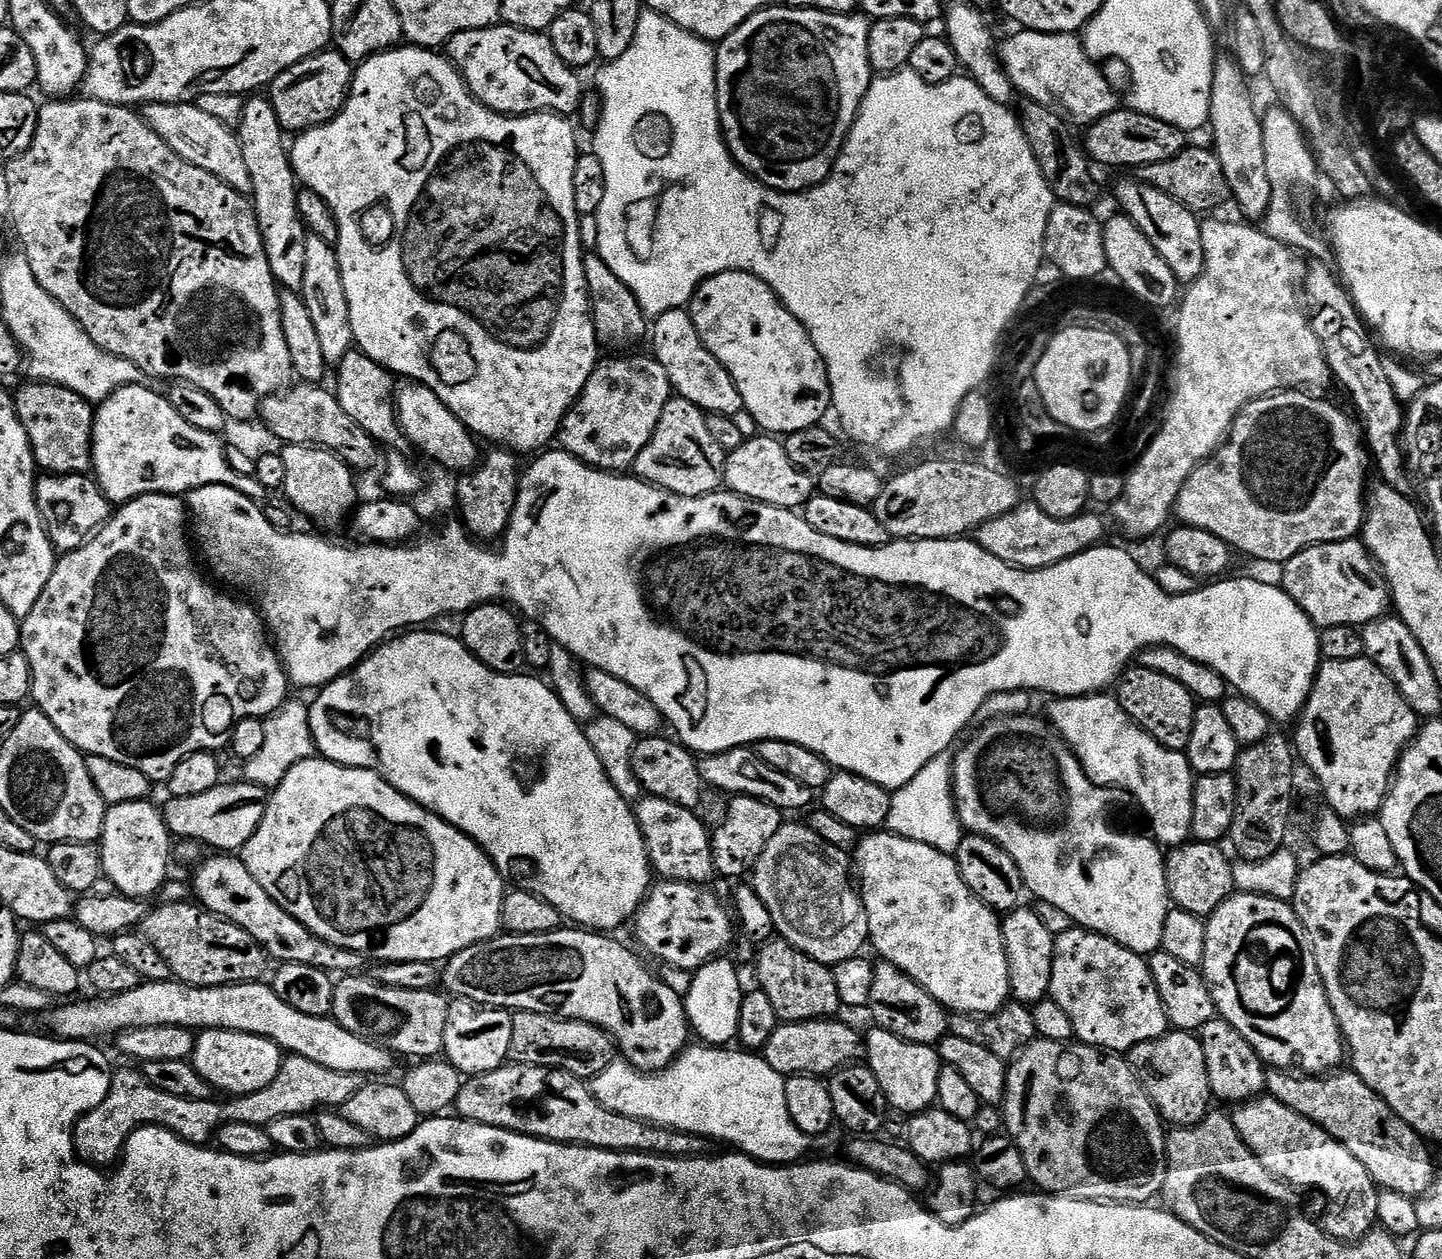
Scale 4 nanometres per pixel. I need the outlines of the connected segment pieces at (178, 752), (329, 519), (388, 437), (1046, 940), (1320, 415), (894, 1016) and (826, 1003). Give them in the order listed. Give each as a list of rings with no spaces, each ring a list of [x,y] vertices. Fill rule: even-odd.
[[[139,496],[137,500],[121,504],[109,515],[103,528],[81,548],[65,552],[57,559],[50,574],[50,582],[46,582],[46,590],[42,590],[42,598],[34,602],[34,610],[30,610],[28,617],[20,624],[19,651],[23,652],[32,675],[31,703],[36,703],[33,705],[44,712],[46,718],[54,722],[56,729],[81,752],[88,756],[101,756],[114,762],[122,762],[122,766],[134,766],[134,770],[142,770],[142,774],[146,774],[146,778],[153,782],[167,782],[174,766],[178,766],[178,762],[182,762],[182,758],[190,754],[215,753],[216,748],[223,744],[225,747],[230,740],[229,733],[239,720],[267,718],[277,712],[290,696],[290,682],[280,663],[277,649],[270,646],[266,625],[259,611],[251,603],[243,604],[242,601],[227,596],[232,594],[219,587],[211,588],[196,573],[188,540],[190,544],[190,536],[186,531],[186,504],[180,496]]]
[[[289,444],[279,449],[284,467],[282,495],[304,516],[332,524],[357,507],[357,481],[352,481],[353,469],[349,468],[334,452],[327,452],[310,444]]]
[[[359,350],[347,352],[342,359],[336,372],[336,388],[334,395],[337,402],[358,422],[358,426],[368,436],[371,436],[377,445],[389,444],[397,453],[404,454],[409,451],[410,445],[404,436],[404,431],[400,429],[400,424],[396,421],[396,409],[387,392],[393,391],[393,373],[380,364],[376,364]],[[337,371],[337,372],[336,372]],[[392,388],[392,389],[391,389]]]
[[[1017,907],[1003,917],[1004,952],[1008,956],[1008,991],[1017,1004],[1035,1006],[1050,993],[1050,974],[1056,941],[1042,926],[1038,914],[1031,907]]]
[[[1285,390],[1271,396],[1263,396],[1260,400],[1252,400],[1242,409],[1232,424],[1232,431],[1227,440],[1220,445],[1216,455],[1208,457],[1204,463],[1190,474],[1190,478],[1182,486],[1180,496],[1176,499],[1174,516],[1181,525],[1189,528],[1201,528],[1228,543],[1228,547],[1237,553],[1245,552],[1256,560],[1269,560],[1276,566],[1283,566],[1294,554],[1304,548],[1313,548],[1316,544],[1333,544],[1339,540],[1353,539],[1363,529],[1366,519],[1366,488],[1364,492],[1364,456],[1366,460],[1366,444],[1362,439],[1361,429],[1357,421],[1347,416],[1340,408],[1327,404],[1324,400],[1315,400],[1307,396],[1304,390]]]
[[[887,962],[877,963],[872,969],[866,1008],[867,1011],[872,1011],[872,1016],[876,1019],[875,1027],[885,1028],[890,1034],[915,1044],[936,1046],[949,1035],[950,1016],[944,1005],[939,1004],[922,985],[911,980],[905,972]]]
[[[779,936],[759,947],[756,964],[757,985],[768,996],[777,1021],[797,1024],[803,1020],[822,1020],[841,1011],[835,973],[825,964],[802,954]]]

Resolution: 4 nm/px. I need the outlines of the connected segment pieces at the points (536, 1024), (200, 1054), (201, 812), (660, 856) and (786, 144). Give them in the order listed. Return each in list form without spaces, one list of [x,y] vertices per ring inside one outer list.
[[[512,1012],[512,1033],[508,1060],[513,1064],[529,1064],[569,1072],[581,1080],[591,1081],[614,1059],[614,1041],[607,1032],[581,1020],[562,1020],[533,1012]]]
[[[210,1028],[196,1036],[196,1048],[190,1057],[190,1063],[198,1070],[198,1074],[212,1085],[220,1088],[229,1097],[249,1096],[274,1082],[282,1063],[282,1049],[261,1036],[245,1032],[231,1032],[221,1028]]]
[[[239,782],[233,784],[217,784],[216,787],[206,790],[206,794],[194,794],[190,798],[172,798],[167,801],[168,805],[163,805],[162,813],[164,816],[164,821],[168,827],[169,832],[172,833],[173,837],[179,838],[184,842],[195,842],[197,845],[209,844],[212,847],[212,850],[215,850],[220,854],[236,854],[243,849],[243,846],[248,839],[254,834],[254,830],[258,830],[258,826],[262,822],[264,817],[264,806],[266,803],[266,792],[265,789],[258,787],[256,784],[250,784],[247,782]]]
[[[645,795],[635,805],[634,815],[636,825],[644,839],[644,849],[648,851],[648,863],[657,877],[666,880],[681,880],[683,884],[707,885],[708,879],[714,876],[712,867],[712,841],[709,829],[704,829],[702,821],[696,817],[697,813],[691,808],[683,808],[674,802],[666,802],[657,796]]]
[[[773,6],[755,12],[746,22],[742,22],[734,31],[719,41],[716,53],[716,105],[720,111],[720,126],[724,134],[724,143],[728,146],[733,160],[741,169],[757,176],[765,188],[775,188],[777,192],[806,192],[809,188],[823,183],[836,165],[836,159],[844,149],[848,132],[860,114],[860,104],[868,93],[874,79],[872,60],[868,57],[868,30],[870,24],[863,15],[841,14],[838,12],[819,12],[817,8],[793,8]]]

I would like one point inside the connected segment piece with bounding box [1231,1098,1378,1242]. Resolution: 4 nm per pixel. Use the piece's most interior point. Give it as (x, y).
(1293, 1149)

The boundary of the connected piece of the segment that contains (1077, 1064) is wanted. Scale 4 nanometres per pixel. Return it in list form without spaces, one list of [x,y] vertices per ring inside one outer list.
[[[1037,1038],[1011,1061],[1008,1068],[1008,1081],[1004,1087],[1003,1108],[1004,1124],[1008,1127],[1006,1129],[1007,1135],[1018,1146],[1018,1150],[1026,1162],[1028,1180],[1040,1187],[1037,1189],[1048,1194],[1075,1196],[1078,1200],[1094,1200],[1109,1204],[1138,1204],[1141,1206],[1155,1201],[1152,1199],[1161,1195],[1166,1167],[1166,1128],[1162,1123],[1160,1113],[1152,1105],[1152,1100],[1138,1082],[1134,1070],[1128,1065],[1127,1059],[1123,1055],[1105,1052],[1098,1048],[1092,1048],[1089,1044],[1079,1042],[1063,1044],[1062,1042]]]

